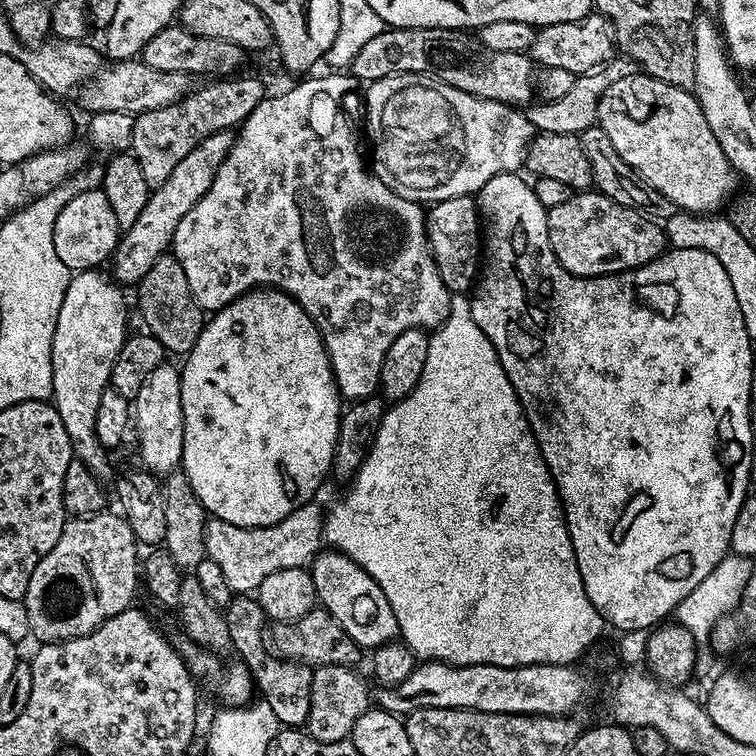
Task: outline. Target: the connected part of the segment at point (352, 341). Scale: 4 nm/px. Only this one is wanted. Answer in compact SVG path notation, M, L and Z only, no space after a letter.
M348 74L316 75L301 79L304 81L294 85L289 92L280 92L277 96L265 95L264 100L258 102L258 106L254 106L252 113L239 125L231 150L226 154L222 166L218 166L214 182L210 182L210 190L206 190L206 194L202 194L202 198L193 206L190 214L186 214L182 222L178 222L178 230L172 236L171 251L178 258L182 270L186 270L186 282L190 282L194 302L198 302L198 306L203 308L205 313L220 311L239 296L251 292L253 288L278 288L287 296L293 296L302 306L302 310L306 310L306 314L310 314L310 318L320 327L332 373L336 379L336 389L345 401L355 402L377 395L382 362L394 338L398 338L398 334L406 334L406 330L411 328L439 328L440 323L450 314L453 293L449 292L442 282L442 274L438 274L438 265L434 262L431 248L428 247L425 209L417 201L402 198L393 185L379 180L366 163L365 153L364 156L360 153L356 132L352 129L343 106L340 105L340 99L351 90L352 84L354 85L353 77Z

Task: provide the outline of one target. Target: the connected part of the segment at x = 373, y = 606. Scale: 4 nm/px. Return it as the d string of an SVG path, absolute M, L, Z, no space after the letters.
M321 550L310 561L312 581L319 607L333 616L338 626L363 650L393 643L400 635L398 620L378 582L345 552Z

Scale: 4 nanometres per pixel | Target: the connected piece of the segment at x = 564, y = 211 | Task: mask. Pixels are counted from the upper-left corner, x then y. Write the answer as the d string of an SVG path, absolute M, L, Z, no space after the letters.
M595 190L569 194L566 202L548 209L548 237L556 261L576 276L629 272L666 251L665 229L657 221Z

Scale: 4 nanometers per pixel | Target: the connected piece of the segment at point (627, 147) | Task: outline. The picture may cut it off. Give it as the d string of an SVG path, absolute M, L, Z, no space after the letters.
M643 74L618 78L618 82L609 86L606 94L602 94L596 118L598 127L606 130L606 138L610 138L610 143L614 150L618 150L622 162L633 168L641 180L658 190L658 194L666 194L673 209L688 213L716 214L721 211L720 207L723 209L733 199L737 191L738 174L730 166L726 154L722 154L722 146L718 146L718 138L714 138L714 130L710 130L710 125L706 123L706 114L702 114L702 106L689 89L670 86L670 82L662 82Z

